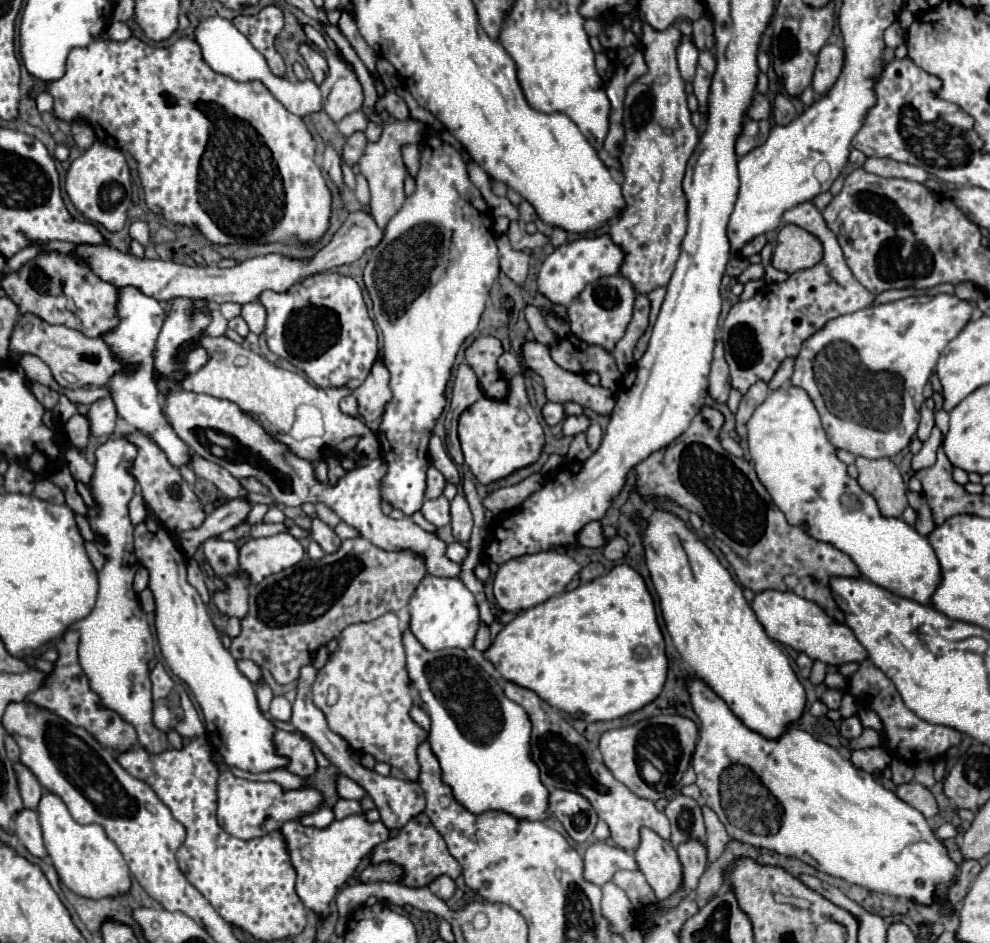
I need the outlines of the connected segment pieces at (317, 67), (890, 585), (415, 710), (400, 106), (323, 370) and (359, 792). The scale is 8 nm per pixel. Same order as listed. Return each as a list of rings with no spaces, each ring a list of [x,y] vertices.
[[[301,44],[299,46],[299,54],[303,56],[303,60],[307,62],[307,68],[313,72],[313,80],[317,84],[323,82],[325,74],[327,74],[327,60],[323,58],[323,54],[319,54],[313,46],[309,44]]]
[[[781,386],[771,392],[749,418],[747,440],[761,484],[791,526],[807,526],[809,536],[845,552],[869,582],[929,604],[941,578],[931,544],[903,518],[883,516],[877,500],[847,474],[847,464],[837,458],[837,448],[827,440],[819,414],[803,388]]]
[[[413,706],[413,708],[411,708],[411,718],[413,718],[423,730],[429,732],[429,724],[431,724],[431,720],[429,720],[429,714],[427,714],[423,708]]]
[[[387,90],[387,94],[383,98],[379,98],[377,110],[379,112],[387,110],[397,120],[407,120],[409,118],[409,108],[407,108],[405,100],[401,96],[397,96],[393,90]]]
[[[313,274],[285,292],[261,292],[259,302],[267,310],[263,334],[271,352],[303,370],[321,388],[357,388],[365,382],[377,360],[379,336],[369,318],[361,286],[351,276]]]
[[[337,772],[335,784],[337,784],[337,792],[339,792],[341,798],[347,798],[347,800],[361,800],[361,798],[367,796],[367,792],[365,792],[357,782],[353,782],[351,778],[347,778],[343,772]]]

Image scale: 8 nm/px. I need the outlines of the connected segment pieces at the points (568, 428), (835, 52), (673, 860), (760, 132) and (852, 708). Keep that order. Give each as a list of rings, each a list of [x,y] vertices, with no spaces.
[[[581,414],[581,416],[567,416],[565,422],[563,422],[563,434],[575,436],[579,432],[585,432],[589,428],[589,424],[591,422],[589,422],[589,418],[585,414]]]
[[[827,44],[821,48],[821,64],[817,64],[813,76],[813,88],[817,94],[825,94],[837,82],[843,68],[843,60],[845,60],[843,48],[835,44]]]
[[[641,830],[641,844],[635,850],[635,860],[657,900],[665,900],[681,888],[683,866],[677,850],[667,840],[661,840],[653,830]]]
[[[745,120],[743,124],[743,130],[735,142],[735,152],[737,156],[745,156],[747,152],[751,152],[753,148],[761,146],[765,142],[765,138],[769,136],[769,122],[767,120],[761,120],[761,122],[755,122],[755,120]]]
[[[845,692],[845,694],[843,694],[841,714],[843,714],[843,718],[849,718],[849,716],[853,716],[855,712],[857,712],[857,700],[855,700],[855,696],[853,696],[851,692]]]

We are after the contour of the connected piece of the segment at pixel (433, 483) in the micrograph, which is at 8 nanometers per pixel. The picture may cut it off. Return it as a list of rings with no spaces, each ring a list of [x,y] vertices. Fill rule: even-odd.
[[[429,466],[427,468],[427,490],[425,490],[425,498],[437,498],[437,496],[441,496],[443,488],[445,488],[443,474],[435,466]]]

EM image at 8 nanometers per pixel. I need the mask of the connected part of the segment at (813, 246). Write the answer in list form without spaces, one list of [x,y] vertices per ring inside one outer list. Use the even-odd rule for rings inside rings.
[[[785,224],[779,230],[777,240],[779,242],[773,252],[773,266],[787,274],[813,268],[823,258],[821,242],[795,224]]]

